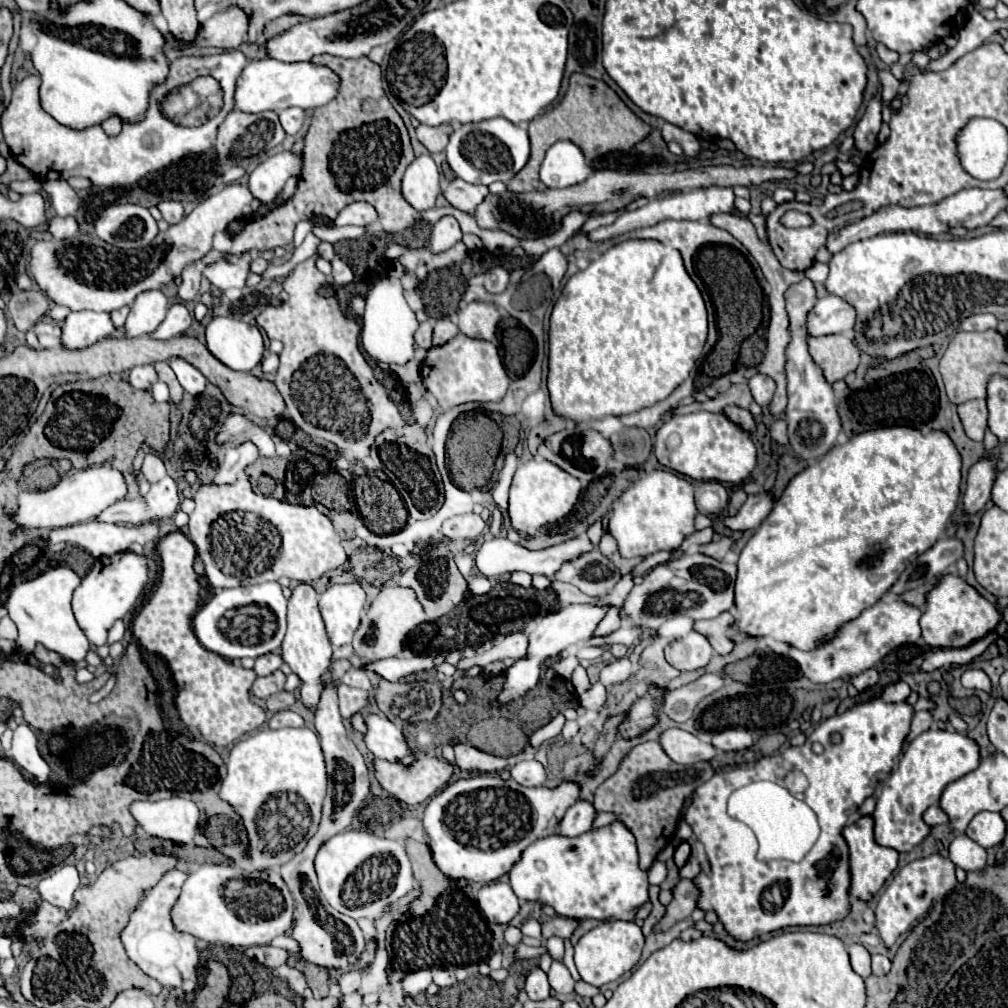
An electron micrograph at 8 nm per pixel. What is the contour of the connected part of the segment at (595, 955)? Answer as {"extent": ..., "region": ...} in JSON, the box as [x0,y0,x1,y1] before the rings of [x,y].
{"extent":[575,921,643,987],"region":[[[609,921],[601,923],[595,929],[587,931],[575,945],[575,965],[583,981],[603,987],[619,979],[623,973],[631,971],[631,967],[639,961],[643,949],[643,933],[641,927],[633,921]]]}

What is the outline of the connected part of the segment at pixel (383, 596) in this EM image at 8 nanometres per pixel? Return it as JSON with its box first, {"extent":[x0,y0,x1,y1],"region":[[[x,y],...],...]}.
{"extent":[353,583,425,659],"region":[[[395,583],[383,585],[375,601],[365,611],[359,629],[353,637],[353,649],[361,659],[385,659],[385,657],[407,657],[411,651],[405,647],[405,637],[425,621],[423,605],[411,589],[399,587]]]}

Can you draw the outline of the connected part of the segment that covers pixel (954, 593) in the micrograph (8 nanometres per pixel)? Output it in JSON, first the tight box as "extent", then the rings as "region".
{"extent":[919,571,1001,647],"region":[[[945,571],[939,575],[937,583],[933,589],[927,593],[927,609],[923,611],[919,625],[921,625],[921,635],[929,647],[967,647],[985,635],[989,635],[1001,615],[993,603],[989,603],[975,587],[971,587],[963,577]]]}

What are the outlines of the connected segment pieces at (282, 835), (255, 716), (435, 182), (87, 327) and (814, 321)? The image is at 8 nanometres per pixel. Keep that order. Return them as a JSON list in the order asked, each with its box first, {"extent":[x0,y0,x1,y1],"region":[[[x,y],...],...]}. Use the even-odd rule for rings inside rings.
[{"extent":[219,727,325,869],"region":[[[261,727],[233,745],[219,797],[243,819],[249,837],[247,859],[257,869],[271,869],[291,861],[317,833],[325,791],[325,759],[315,731]]]},{"extent":[131,531,265,747],"region":[[[175,531],[159,541],[157,555],[161,559],[159,585],[133,619],[131,631],[147,651],[161,655],[167,661],[177,685],[175,707],[179,709],[181,721],[187,727],[197,727],[207,743],[227,747],[265,723],[265,711],[249,697],[257,675],[253,669],[243,669],[240,663],[227,661],[217,653],[203,649],[191,629],[191,617],[197,611],[199,599],[199,581],[193,571],[195,545],[181,531]]]},{"extent":[401,155,439,211],"region":[[[429,155],[417,157],[405,171],[401,191],[407,203],[417,211],[427,211],[435,205],[439,187],[439,167]]]},{"extent":[61,311,115,349],"region":[[[71,311],[61,327],[61,345],[65,349],[85,349],[115,333],[111,317],[97,311]]]},{"extent":[807,295,857,337],"region":[[[829,295],[819,299],[807,319],[807,331],[813,337],[833,335],[833,333],[852,333],[857,317],[853,305],[847,305],[841,297]]]}]

